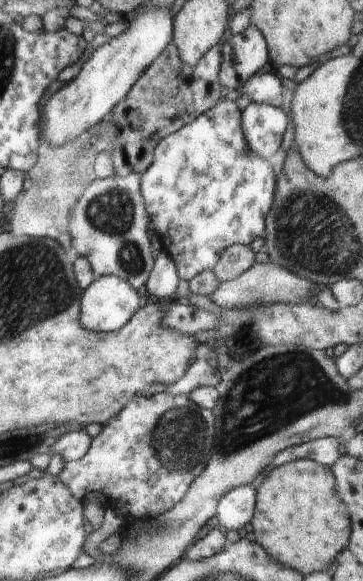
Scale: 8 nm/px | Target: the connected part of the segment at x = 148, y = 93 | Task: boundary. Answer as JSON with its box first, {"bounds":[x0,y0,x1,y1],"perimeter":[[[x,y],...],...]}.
{"bounds":[88,42,221,175],"perimeter":[[[171,42],[140,80],[137,80],[128,96],[113,108],[111,118],[105,116],[100,124],[88,129],[89,150],[94,155],[107,151],[111,155],[115,175],[143,175],[155,159],[156,145],[161,139],[193,123],[193,120],[219,102],[220,67],[221,46],[209,48],[203,59],[193,67],[179,58],[177,48]]]}

